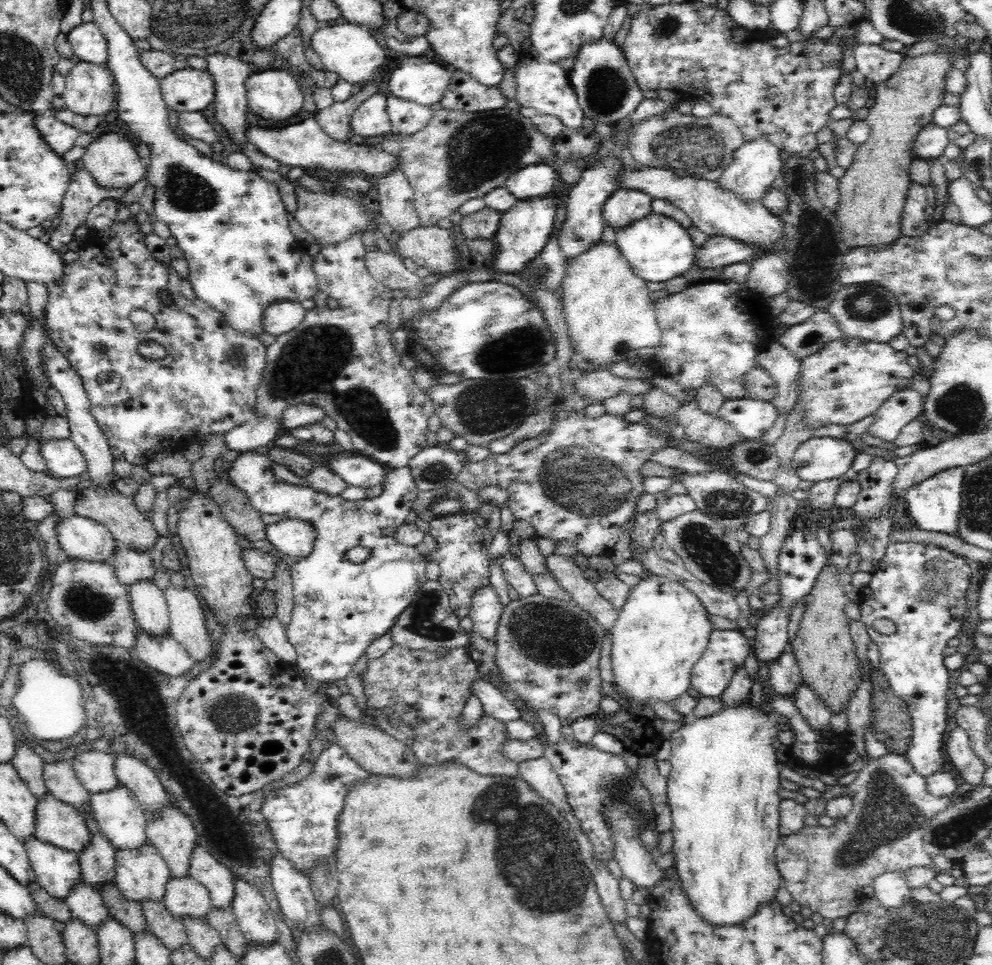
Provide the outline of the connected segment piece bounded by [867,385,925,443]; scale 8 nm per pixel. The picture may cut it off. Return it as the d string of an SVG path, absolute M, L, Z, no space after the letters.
M912 385L896 389L873 412L874 423L870 424L867 433L887 443L893 443L904 426L923 414L924 401L925 397L914 390Z

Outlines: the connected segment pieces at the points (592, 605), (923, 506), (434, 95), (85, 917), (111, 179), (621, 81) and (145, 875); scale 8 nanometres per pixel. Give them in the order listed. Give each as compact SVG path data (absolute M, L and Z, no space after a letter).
M552 553L545 560L546 569L578 606L590 613L603 629L612 629L619 615L616 607L597 591L572 557Z
M965 467L948 468L934 478L928 478L923 482L914 484L906 492L904 500L908 505L908 514L914 521L914 526L928 532L942 532L944 534L956 535L958 530L958 516L961 512L961 503L964 491Z
M430 54L408 56L395 69L386 91L389 95L430 107L441 102L451 73Z
M83 878L71 888L64 901L71 910L72 917L94 931L99 930L100 926L110 918L102 895L84 882Z
M118 132L100 135L89 144L83 154L83 163L102 187L128 190L146 172L132 140Z
M608 38L600 39L596 43L583 44L583 47L579 48L579 54L576 55L574 65L569 70L569 79L585 116L592 118L594 122L604 122L612 126L634 114L635 108L645 99L625 59L622 47Z
M148 842L139 850L115 852L115 884L126 898L141 902L146 899L162 901L167 890L167 882L172 877L169 866L164 862L162 855L156 851L156 847Z

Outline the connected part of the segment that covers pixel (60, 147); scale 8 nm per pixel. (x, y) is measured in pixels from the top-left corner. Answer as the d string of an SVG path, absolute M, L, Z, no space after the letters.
M51 109L34 118L34 125L50 149L62 156L75 145L77 136L81 133L78 128L58 120Z

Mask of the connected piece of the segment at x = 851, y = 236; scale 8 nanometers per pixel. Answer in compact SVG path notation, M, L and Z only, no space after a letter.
M921 53L920 56L905 57L899 69L890 75L886 82L873 86L869 113L865 118L870 127L870 136L856 149L852 164L839 178L840 202L836 206L835 214L837 222L841 225L841 236L849 249L868 247L868 250L876 250L878 247L891 246L903 236L901 214L909 185L912 183L909 166L916 158L912 144L922 128L933 121L934 111L945 105L946 76L952 67L954 67L952 61L944 53Z

